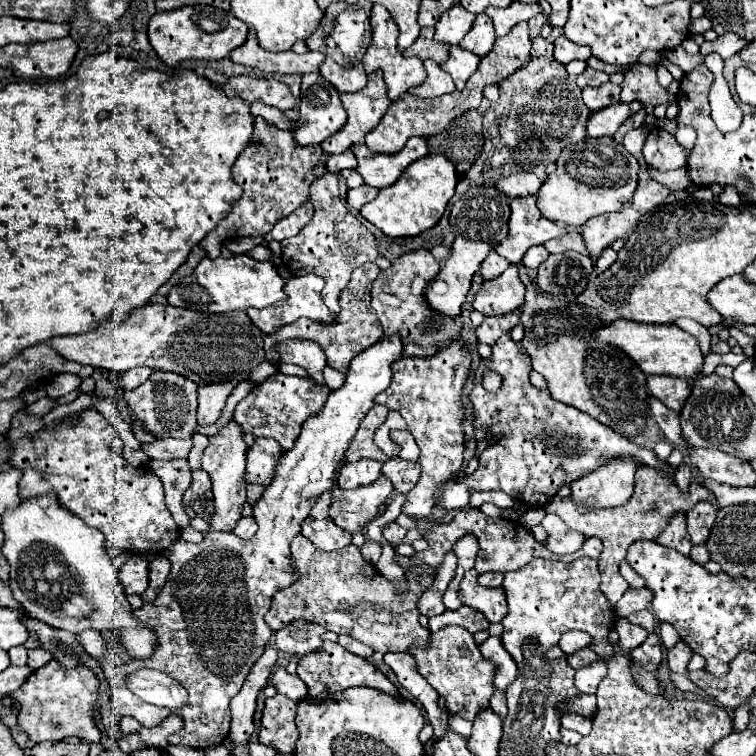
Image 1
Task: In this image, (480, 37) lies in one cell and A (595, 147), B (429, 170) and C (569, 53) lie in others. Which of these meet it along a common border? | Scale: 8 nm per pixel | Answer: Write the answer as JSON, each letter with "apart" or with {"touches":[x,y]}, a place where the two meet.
{"A":"apart","B":"apart","C":"apart"}

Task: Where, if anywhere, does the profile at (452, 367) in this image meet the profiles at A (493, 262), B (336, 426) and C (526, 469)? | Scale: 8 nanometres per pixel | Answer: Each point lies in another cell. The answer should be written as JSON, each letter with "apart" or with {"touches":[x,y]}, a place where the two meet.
{"A":"apart","B":{"touches":[390,381]},"C":{"touches":[438,488]}}

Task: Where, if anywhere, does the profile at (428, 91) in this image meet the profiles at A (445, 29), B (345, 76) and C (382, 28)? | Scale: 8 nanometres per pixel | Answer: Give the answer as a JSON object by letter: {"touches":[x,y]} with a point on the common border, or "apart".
{"A":"apart","B":"apart","C":{"touches":[424,79]}}

